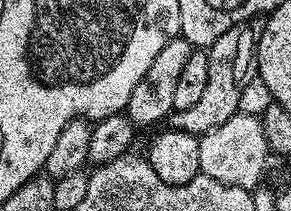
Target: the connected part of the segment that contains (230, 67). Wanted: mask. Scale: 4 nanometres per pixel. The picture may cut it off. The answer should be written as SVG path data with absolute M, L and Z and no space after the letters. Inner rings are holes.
M245 22L226 30L218 42L207 49L210 62L210 82L206 82L206 90L202 99L190 110L173 111L170 117L171 127L201 137L204 133L222 126L240 111L238 102L242 99L242 90L246 82L250 82L258 72L256 63L256 44L260 41L261 25L256 22Z

